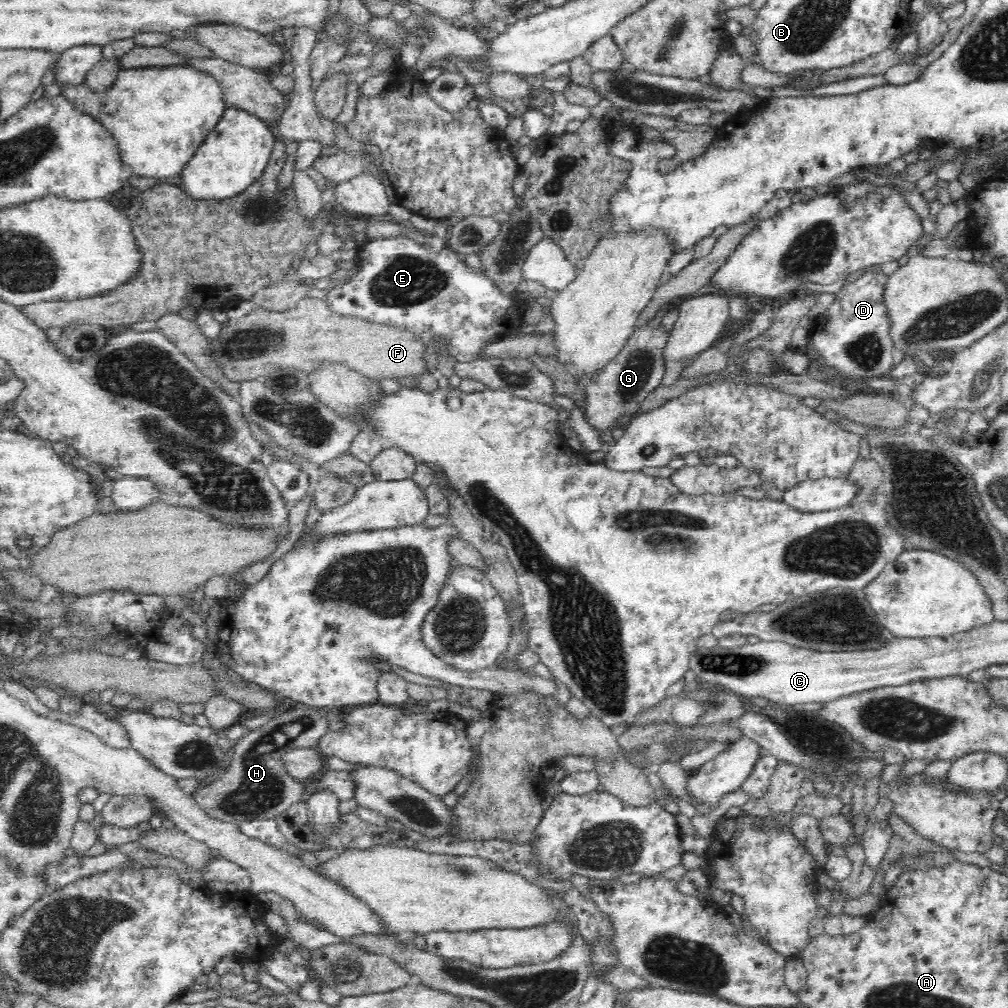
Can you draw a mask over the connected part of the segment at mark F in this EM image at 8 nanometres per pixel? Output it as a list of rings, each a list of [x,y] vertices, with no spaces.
[[[306,297],[285,311],[257,307],[239,319],[228,318],[221,326],[218,339],[210,340],[214,357],[224,367],[226,377],[238,383],[288,367],[314,375],[324,362],[347,366],[370,380],[415,377],[430,372],[427,356],[431,350],[426,350],[418,333],[403,326],[344,315],[332,309],[326,299]]]

